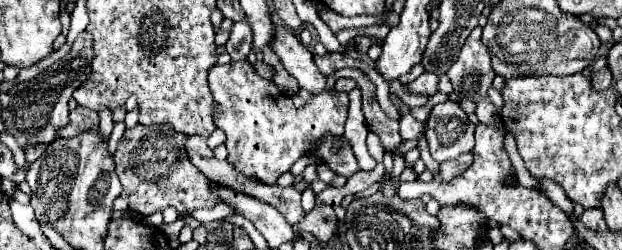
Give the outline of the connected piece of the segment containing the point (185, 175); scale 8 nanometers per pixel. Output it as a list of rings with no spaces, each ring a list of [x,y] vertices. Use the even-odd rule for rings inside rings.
[[[136,125],[126,129],[118,141],[114,155],[116,173],[122,183],[122,195],[114,201],[114,211],[134,209],[142,215],[152,215],[166,207],[176,207],[180,213],[200,207],[214,207],[220,195],[210,189],[210,179],[196,169],[186,153],[186,133],[176,133],[168,125]]]

